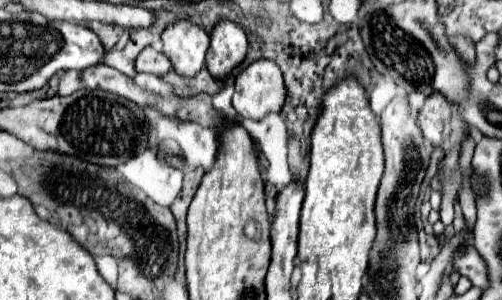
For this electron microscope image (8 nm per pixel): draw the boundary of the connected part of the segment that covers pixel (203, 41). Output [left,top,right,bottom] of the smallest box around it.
[162,19,210,77]

